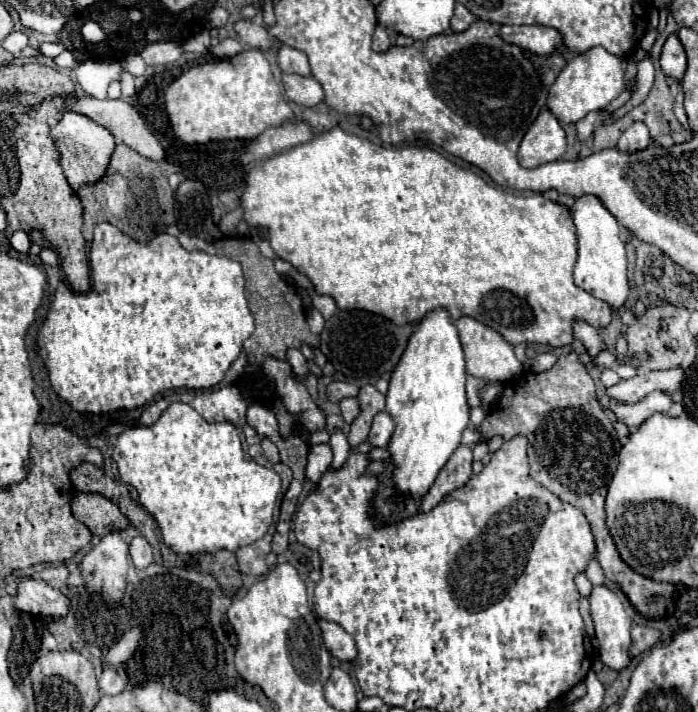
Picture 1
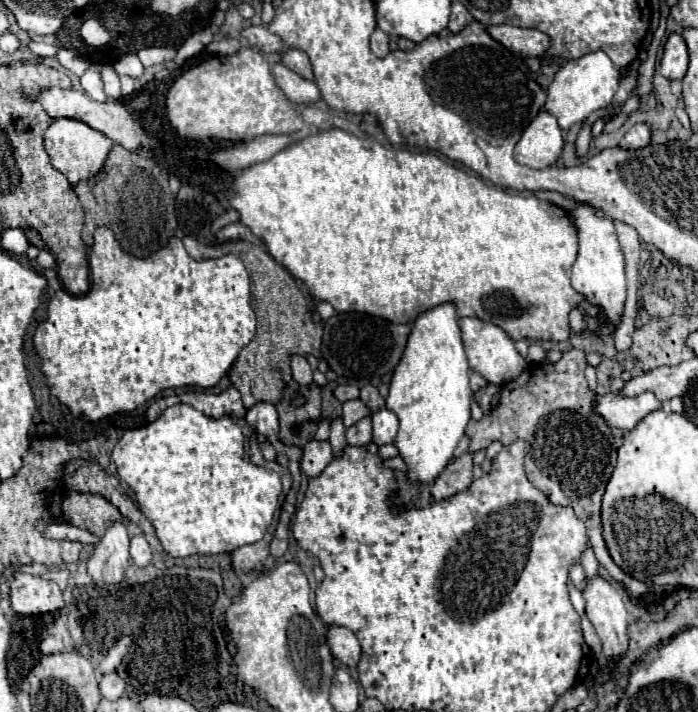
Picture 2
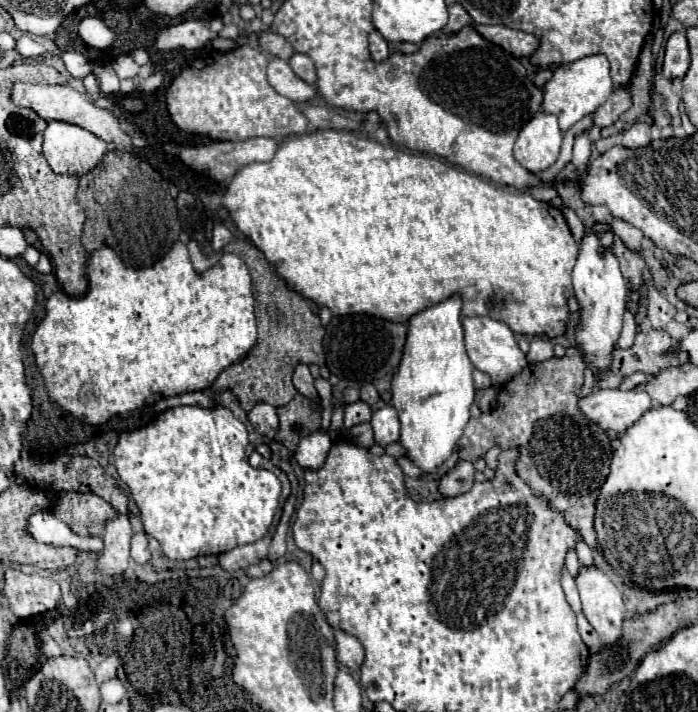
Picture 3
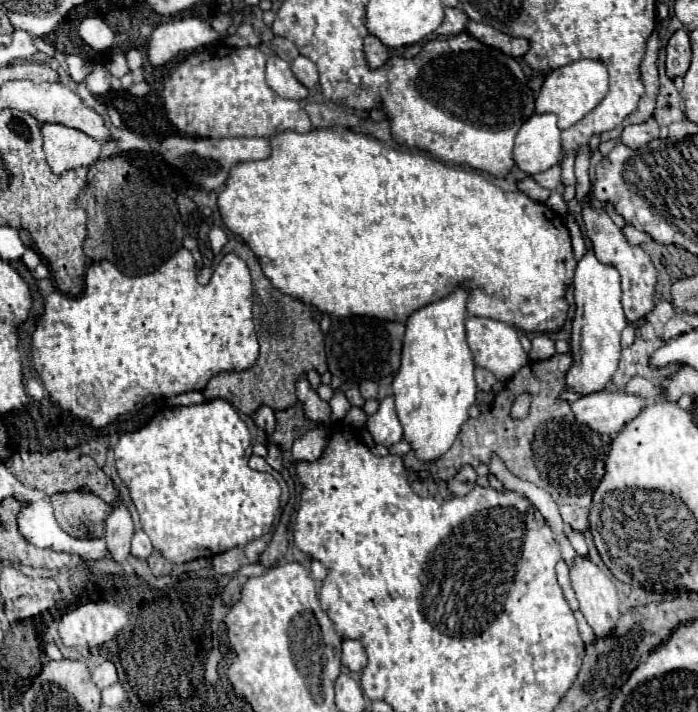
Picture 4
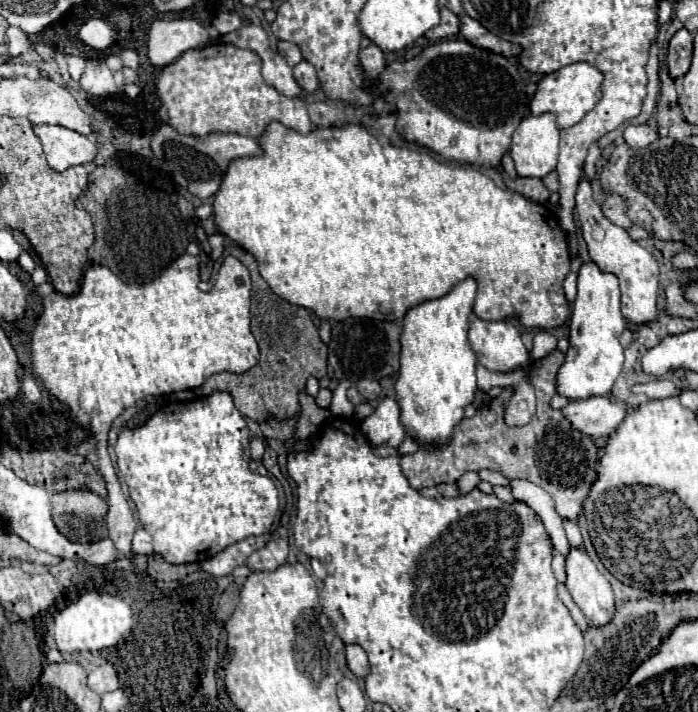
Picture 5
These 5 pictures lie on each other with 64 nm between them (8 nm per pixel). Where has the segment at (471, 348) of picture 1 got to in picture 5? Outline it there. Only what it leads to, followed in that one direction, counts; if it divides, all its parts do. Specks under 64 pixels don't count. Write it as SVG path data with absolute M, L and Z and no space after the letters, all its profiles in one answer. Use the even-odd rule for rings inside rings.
M472 316L468 340L478 362L494 372L514 372L530 360L520 332L510 322L486 322Z

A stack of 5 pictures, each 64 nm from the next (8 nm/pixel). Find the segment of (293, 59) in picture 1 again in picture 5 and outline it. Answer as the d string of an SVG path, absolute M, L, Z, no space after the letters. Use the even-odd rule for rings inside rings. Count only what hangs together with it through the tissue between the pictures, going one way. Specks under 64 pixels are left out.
M302 60L300 64L294 66L294 80L302 86L304 92L314 92L318 88L318 74L316 74L316 68Z

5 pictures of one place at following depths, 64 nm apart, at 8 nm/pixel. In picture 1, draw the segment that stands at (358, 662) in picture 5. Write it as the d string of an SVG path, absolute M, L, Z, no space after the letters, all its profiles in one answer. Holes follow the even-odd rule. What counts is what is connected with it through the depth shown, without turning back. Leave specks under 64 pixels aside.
M318 620L318 626L322 630L322 642L334 658L348 660L348 662L356 658L354 638L344 628L340 628L334 622L326 622L326 620Z

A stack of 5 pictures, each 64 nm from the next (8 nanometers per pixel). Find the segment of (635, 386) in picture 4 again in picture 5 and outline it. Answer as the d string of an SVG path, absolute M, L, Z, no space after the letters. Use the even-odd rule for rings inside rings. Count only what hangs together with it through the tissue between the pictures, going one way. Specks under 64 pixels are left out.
M648 382L648 384L634 384L632 392L646 394L648 398L666 398L666 396L674 396L678 388L672 382Z

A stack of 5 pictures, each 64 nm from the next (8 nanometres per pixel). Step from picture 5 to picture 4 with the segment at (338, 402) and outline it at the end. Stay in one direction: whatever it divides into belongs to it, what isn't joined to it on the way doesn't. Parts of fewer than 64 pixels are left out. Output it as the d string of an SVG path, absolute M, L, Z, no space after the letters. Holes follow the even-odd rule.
M336 392L334 398L330 400L330 408L332 408L332 422L340 424L346 416L346 412L350 410L350 402L346 400L346 396L342 392Z

